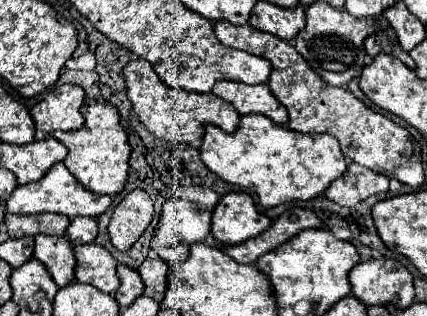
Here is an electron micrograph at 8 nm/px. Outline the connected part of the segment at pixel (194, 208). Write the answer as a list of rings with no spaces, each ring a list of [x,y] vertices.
[[[189,185],[189,187],[181,187],[177,189],[169,201],[163,207],[163,213],[159,217],[155,235],[151,239],[151,249],[167,263],[171,265],[179,265],[189,257],[189,247],[193,243],[205,241],[209,231],[211,231],[211,215],[213,209],[219,201],[219,195],[207,187],[199,187],[199,185]]]

